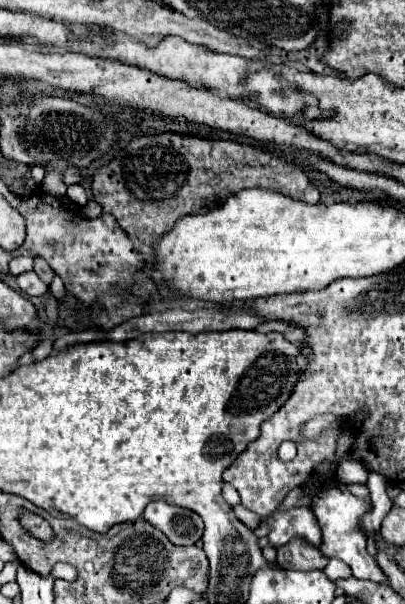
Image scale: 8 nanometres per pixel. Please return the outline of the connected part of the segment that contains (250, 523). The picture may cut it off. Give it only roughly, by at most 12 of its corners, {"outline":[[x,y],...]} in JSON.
{"outline":[[243,505],[235,507],[237,515],[249,529],[259,527],[259,515]]}

